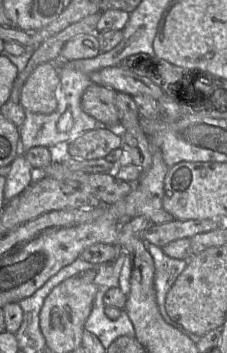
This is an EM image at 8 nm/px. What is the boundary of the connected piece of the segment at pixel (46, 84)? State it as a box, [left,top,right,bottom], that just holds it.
[20,63,60,114]

